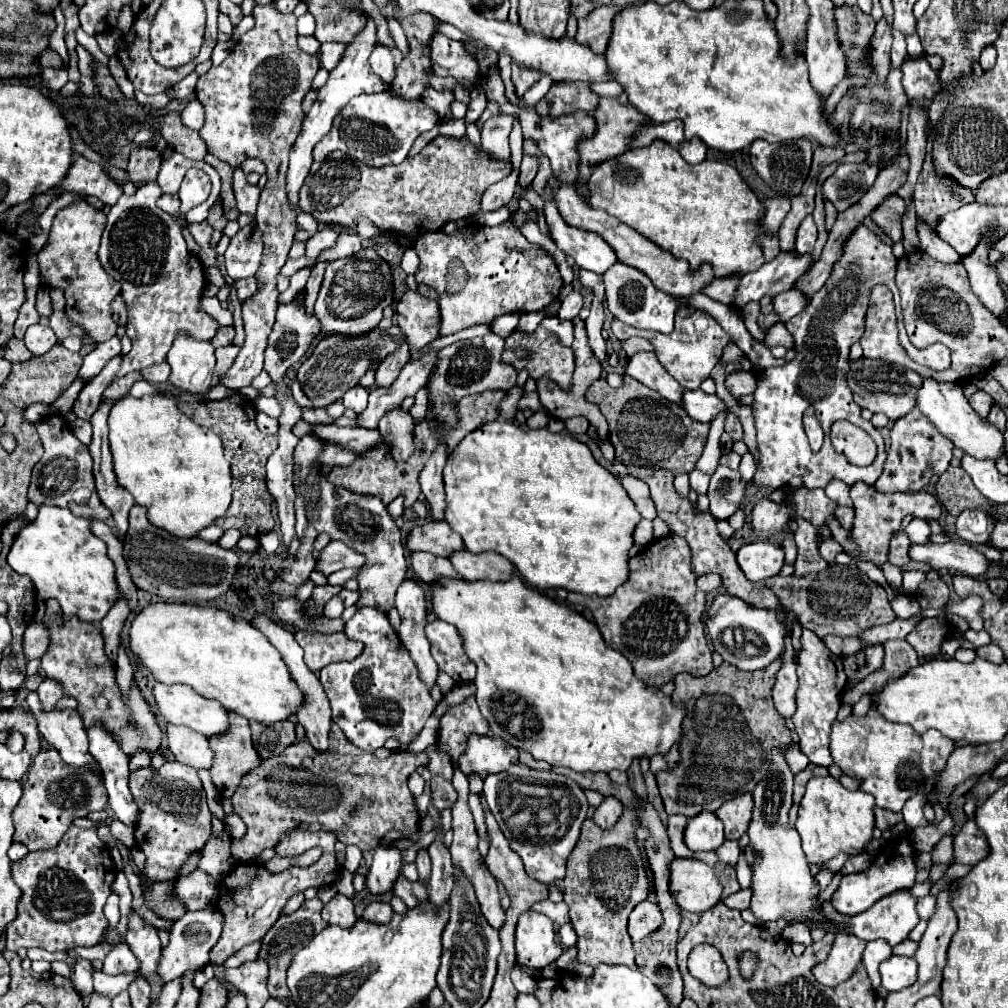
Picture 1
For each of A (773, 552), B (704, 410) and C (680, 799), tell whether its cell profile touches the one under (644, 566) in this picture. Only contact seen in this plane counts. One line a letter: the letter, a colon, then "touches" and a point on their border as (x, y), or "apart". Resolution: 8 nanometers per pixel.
A: apart
B: apart
C: touches (692, 674)

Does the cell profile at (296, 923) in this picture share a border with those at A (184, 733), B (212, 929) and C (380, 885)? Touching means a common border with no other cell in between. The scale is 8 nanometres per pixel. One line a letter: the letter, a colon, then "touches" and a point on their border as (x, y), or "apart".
A: apart
B: apart
C: apart

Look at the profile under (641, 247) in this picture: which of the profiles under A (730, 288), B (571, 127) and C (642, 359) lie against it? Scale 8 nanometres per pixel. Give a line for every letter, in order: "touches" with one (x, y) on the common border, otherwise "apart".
A: touches (708, 284)
B: touches (568, 185)
C: apart

